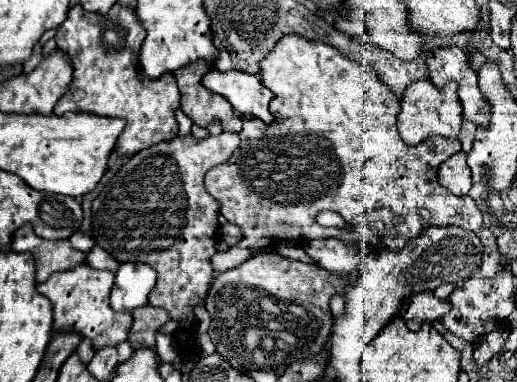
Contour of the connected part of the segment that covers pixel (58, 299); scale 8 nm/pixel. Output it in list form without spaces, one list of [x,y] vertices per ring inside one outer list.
[[[81,263],[69,271],[53,273],[45,283],[39,283],[37,289],[51,299],[55,323],[53,331],[77,331],[83,337],[89,337],[95,349],[117,345],[129,337],[133,325],[133,315],[127,311],[113,311],[109,307],[109,291],[113,287],[111,271],[97,271],[87,263]]]

